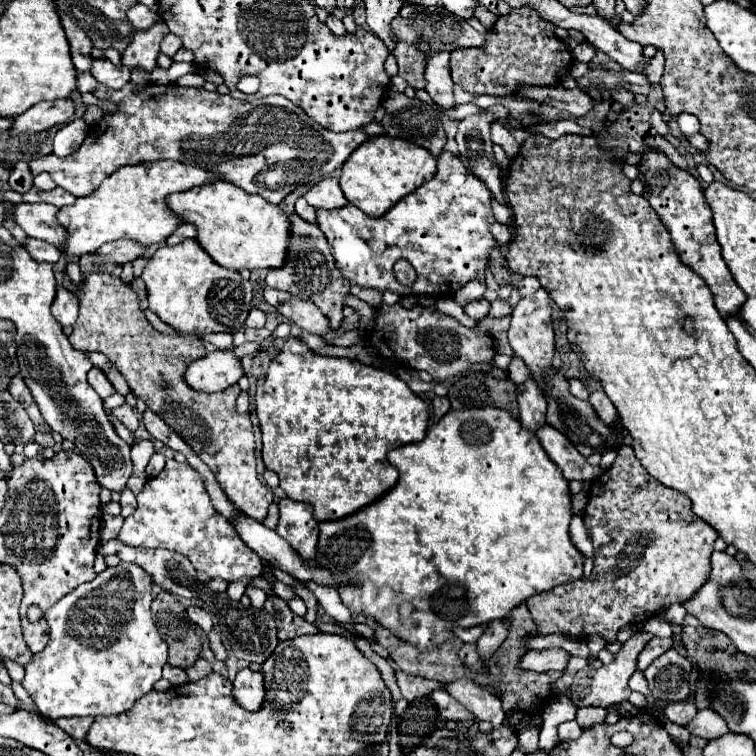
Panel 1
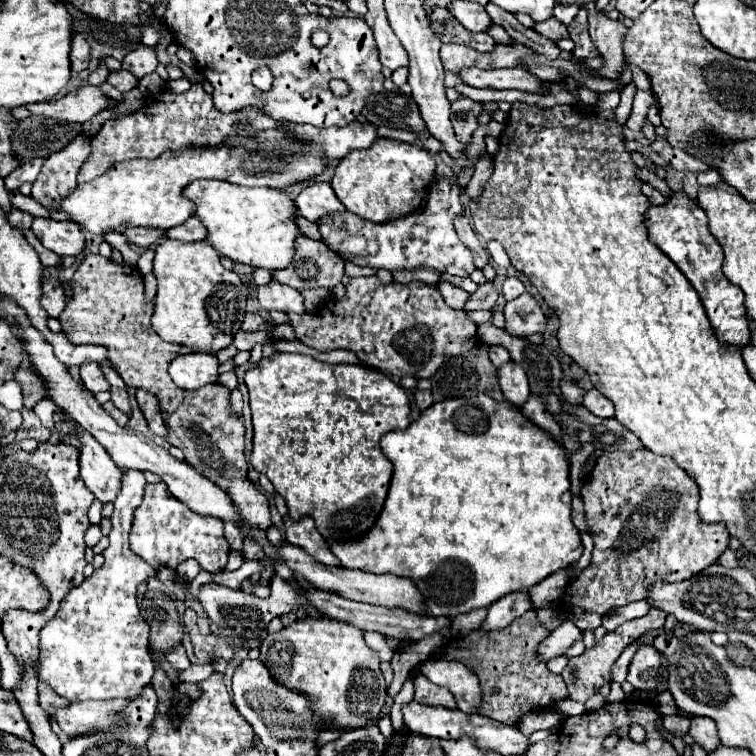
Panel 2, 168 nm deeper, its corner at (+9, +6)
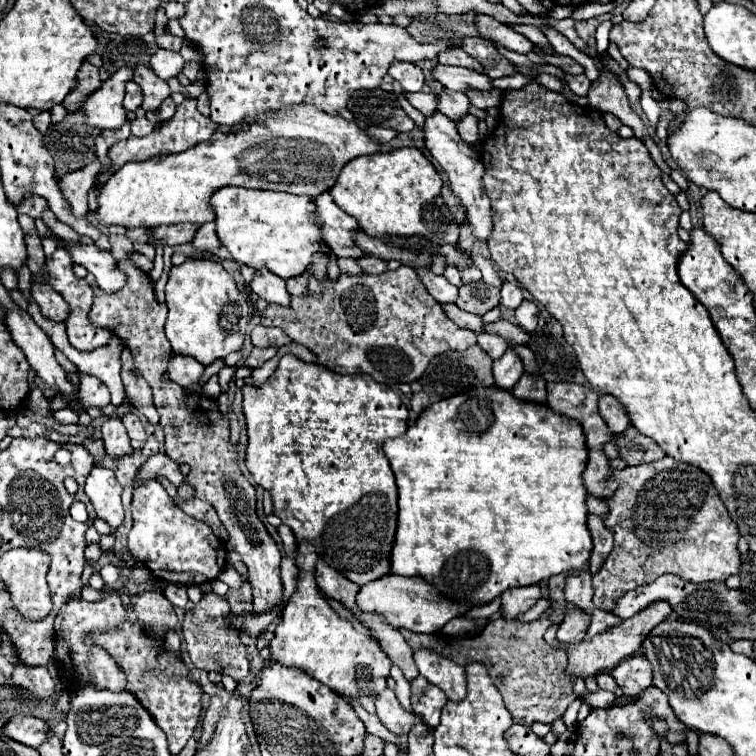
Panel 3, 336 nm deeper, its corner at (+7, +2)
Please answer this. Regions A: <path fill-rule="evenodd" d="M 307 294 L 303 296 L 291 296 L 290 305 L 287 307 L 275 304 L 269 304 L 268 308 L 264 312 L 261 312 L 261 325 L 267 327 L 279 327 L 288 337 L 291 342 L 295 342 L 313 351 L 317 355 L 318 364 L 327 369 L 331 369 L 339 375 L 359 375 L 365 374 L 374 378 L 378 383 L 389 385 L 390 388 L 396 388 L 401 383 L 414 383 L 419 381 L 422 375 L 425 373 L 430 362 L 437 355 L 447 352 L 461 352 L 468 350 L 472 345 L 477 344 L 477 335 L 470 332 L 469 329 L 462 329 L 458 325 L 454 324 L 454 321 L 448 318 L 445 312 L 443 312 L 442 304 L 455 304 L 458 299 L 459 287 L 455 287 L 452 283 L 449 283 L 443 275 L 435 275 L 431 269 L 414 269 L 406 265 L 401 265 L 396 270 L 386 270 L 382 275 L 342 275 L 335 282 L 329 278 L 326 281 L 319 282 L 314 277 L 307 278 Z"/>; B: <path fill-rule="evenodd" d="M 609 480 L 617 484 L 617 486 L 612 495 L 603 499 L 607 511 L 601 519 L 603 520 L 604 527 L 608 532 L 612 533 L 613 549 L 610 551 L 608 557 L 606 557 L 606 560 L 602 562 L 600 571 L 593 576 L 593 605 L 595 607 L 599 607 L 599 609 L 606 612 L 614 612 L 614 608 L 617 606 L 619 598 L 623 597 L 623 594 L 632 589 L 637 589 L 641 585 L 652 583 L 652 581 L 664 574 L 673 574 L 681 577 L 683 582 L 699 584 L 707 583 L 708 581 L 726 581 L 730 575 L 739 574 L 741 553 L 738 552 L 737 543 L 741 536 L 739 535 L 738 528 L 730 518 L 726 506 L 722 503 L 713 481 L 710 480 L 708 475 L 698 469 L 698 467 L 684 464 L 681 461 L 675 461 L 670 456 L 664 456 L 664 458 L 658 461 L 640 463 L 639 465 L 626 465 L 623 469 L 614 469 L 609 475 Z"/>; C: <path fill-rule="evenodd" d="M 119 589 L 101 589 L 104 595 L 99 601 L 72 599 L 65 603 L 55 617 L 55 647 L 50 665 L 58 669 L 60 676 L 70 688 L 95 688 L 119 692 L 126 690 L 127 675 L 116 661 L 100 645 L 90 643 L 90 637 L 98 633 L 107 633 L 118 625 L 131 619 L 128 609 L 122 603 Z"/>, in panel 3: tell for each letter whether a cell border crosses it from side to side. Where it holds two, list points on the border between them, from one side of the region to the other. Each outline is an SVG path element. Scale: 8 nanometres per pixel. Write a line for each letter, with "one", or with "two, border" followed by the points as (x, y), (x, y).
A: two, border (415, 269), (427, 292), (441, 304)
B: one
C: one

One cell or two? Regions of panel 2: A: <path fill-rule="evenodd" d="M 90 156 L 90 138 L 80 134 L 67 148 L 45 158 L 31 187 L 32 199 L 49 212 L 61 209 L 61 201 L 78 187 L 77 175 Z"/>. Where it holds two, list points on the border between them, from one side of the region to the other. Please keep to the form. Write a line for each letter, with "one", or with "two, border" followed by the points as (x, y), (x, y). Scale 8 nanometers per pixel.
A: one

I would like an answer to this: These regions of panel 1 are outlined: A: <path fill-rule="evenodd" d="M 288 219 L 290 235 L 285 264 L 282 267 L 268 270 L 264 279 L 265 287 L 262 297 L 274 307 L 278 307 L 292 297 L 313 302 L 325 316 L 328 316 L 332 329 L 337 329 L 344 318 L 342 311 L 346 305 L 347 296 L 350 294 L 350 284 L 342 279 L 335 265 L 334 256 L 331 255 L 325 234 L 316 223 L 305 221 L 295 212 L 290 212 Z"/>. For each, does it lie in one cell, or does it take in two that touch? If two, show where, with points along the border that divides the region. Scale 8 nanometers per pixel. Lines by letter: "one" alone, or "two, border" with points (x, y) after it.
A: two, border (265, 286), (284, 290), (292, 296)

